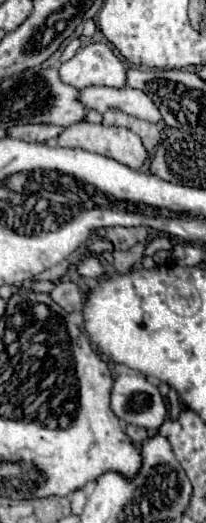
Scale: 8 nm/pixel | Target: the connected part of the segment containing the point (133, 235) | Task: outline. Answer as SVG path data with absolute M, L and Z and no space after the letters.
M121 226L107 228L107 240L111 240L117 250L127 250L137 242L145 242L145 238L147 238L147 230L143 226L137 226L137 228L121 228Z

